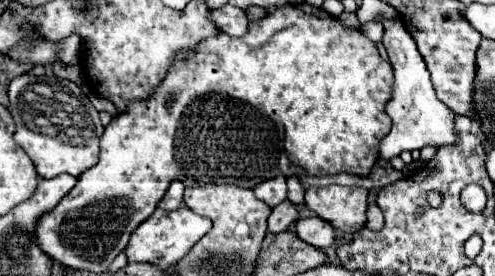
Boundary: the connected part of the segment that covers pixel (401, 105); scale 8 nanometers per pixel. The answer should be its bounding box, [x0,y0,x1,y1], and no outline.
[379,20,455,162]

